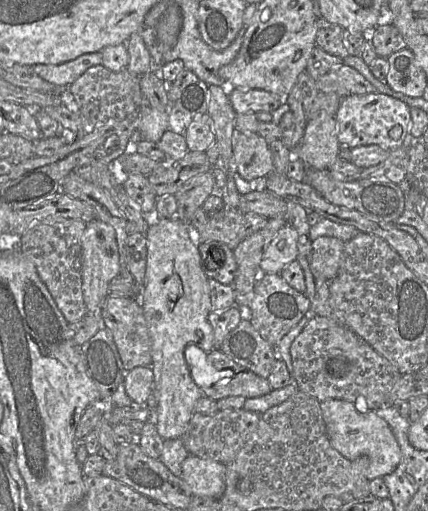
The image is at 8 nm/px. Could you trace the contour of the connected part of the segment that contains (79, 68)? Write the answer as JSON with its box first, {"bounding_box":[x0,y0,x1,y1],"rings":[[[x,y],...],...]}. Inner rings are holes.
{"bounding_box":[32,51,102,87],"rings":[[[101,51],[80,55],[74,60],[57,65],[34,64],[32,69],[42,79],[56,85],[67,87],[79,78],[88,68],[102,64]]]}

